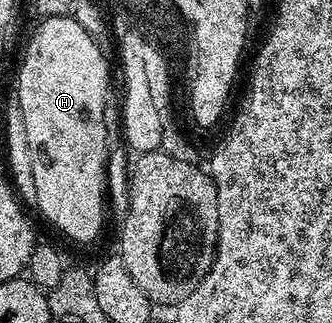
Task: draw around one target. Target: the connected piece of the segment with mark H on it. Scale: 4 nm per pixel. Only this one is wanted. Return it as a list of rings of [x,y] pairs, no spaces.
[[[49,16],[44,18],[39,28],[31,35],[27,43],[27,52],[23,55],[23,64],[19,67],[19,84],[17,90],[19,100],[23,102],[23,124],[25,139],[31,148],[31,168],[33,169],[33,185],[37,185],[35,203],[39,211],[60,231],[79,243],[87,243],[99,235],[103,227],[103,186],[107,183],[107,86],[111,83],[111,75],[107,72],[107,59],[104,48],[95,43],[92,36],[86,32],[77,21],[65,16]]]

